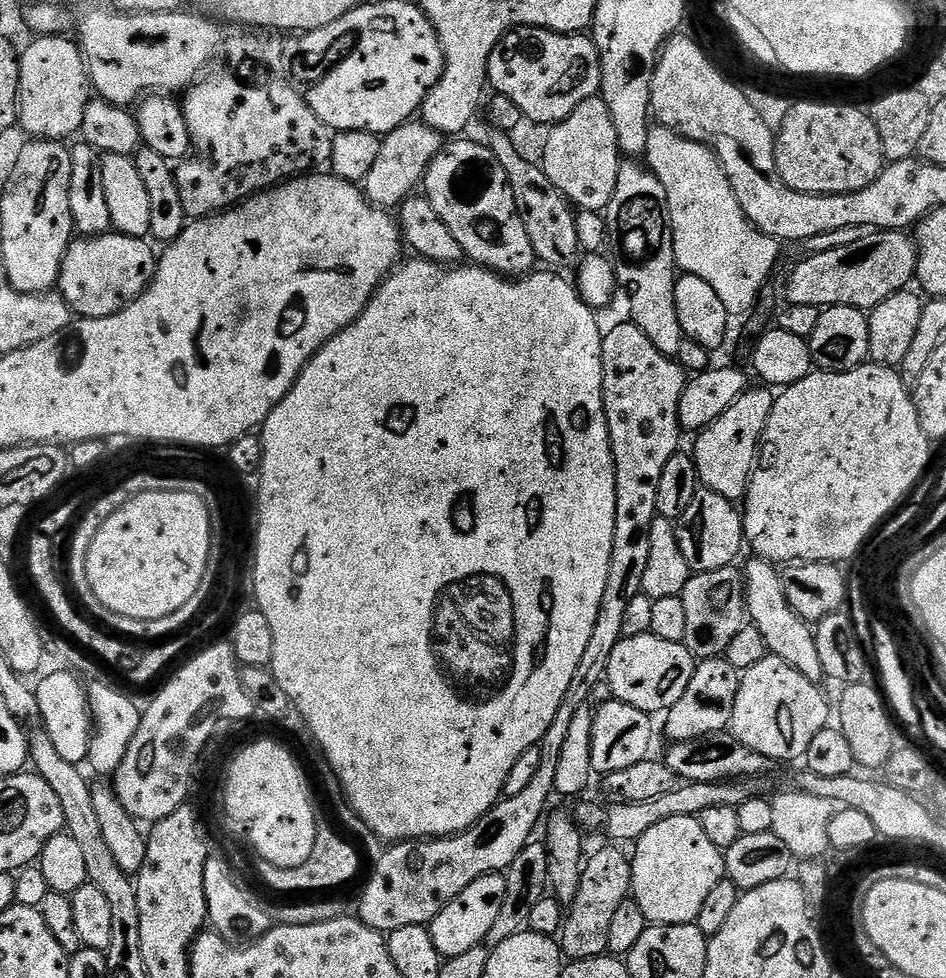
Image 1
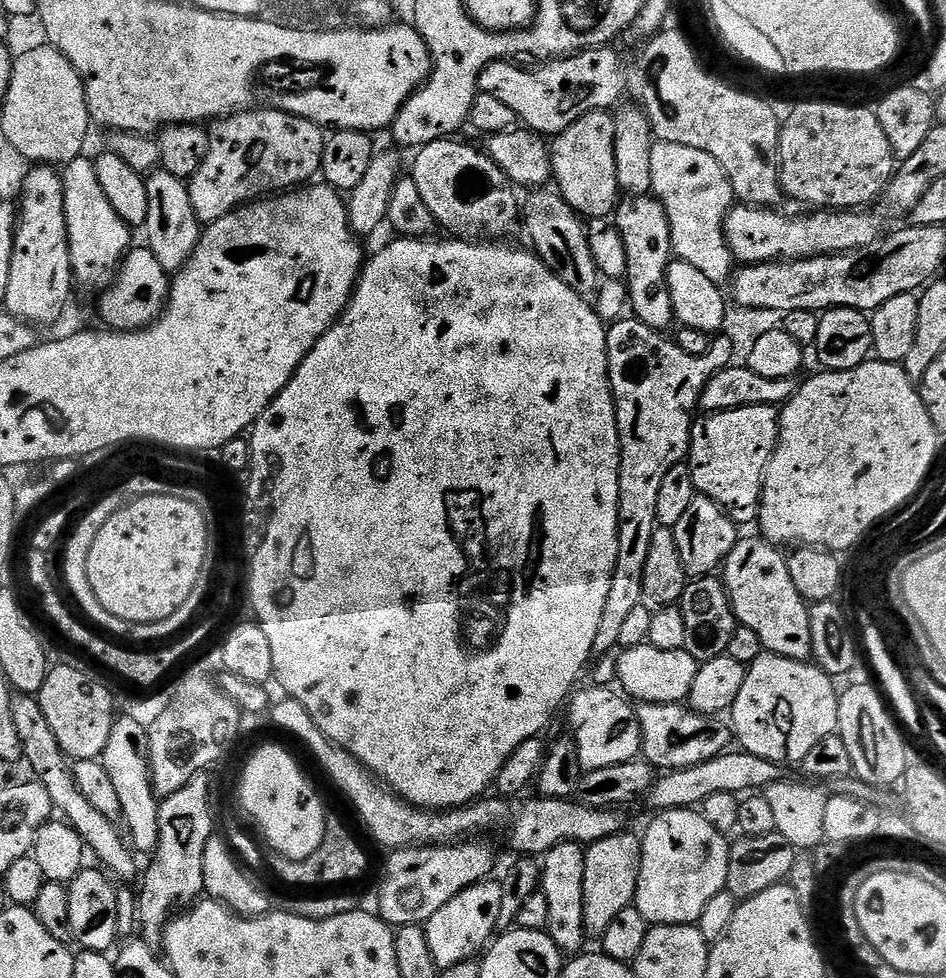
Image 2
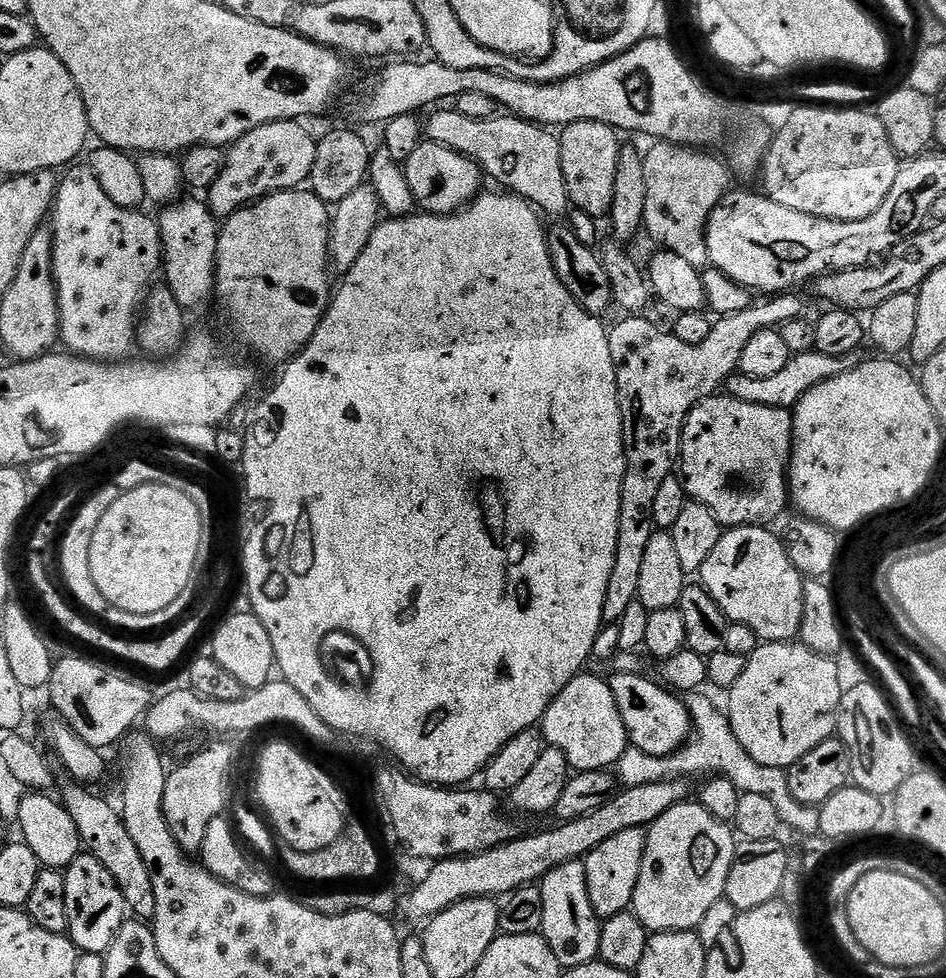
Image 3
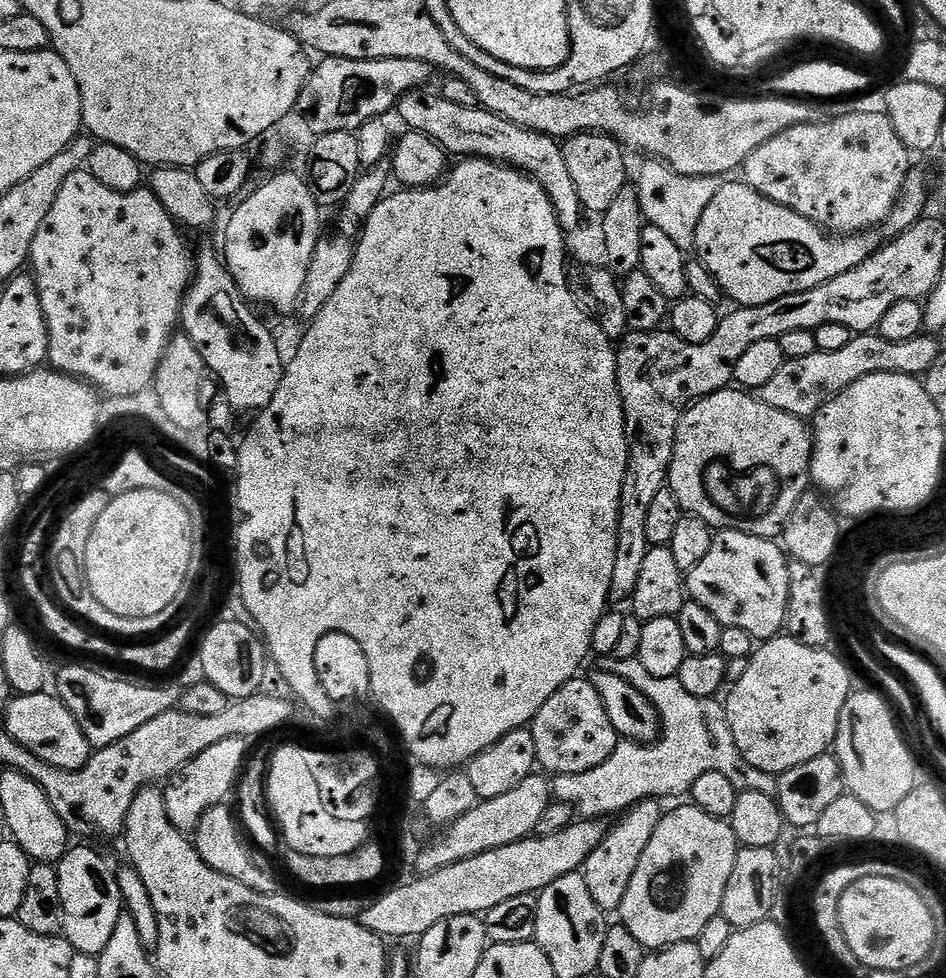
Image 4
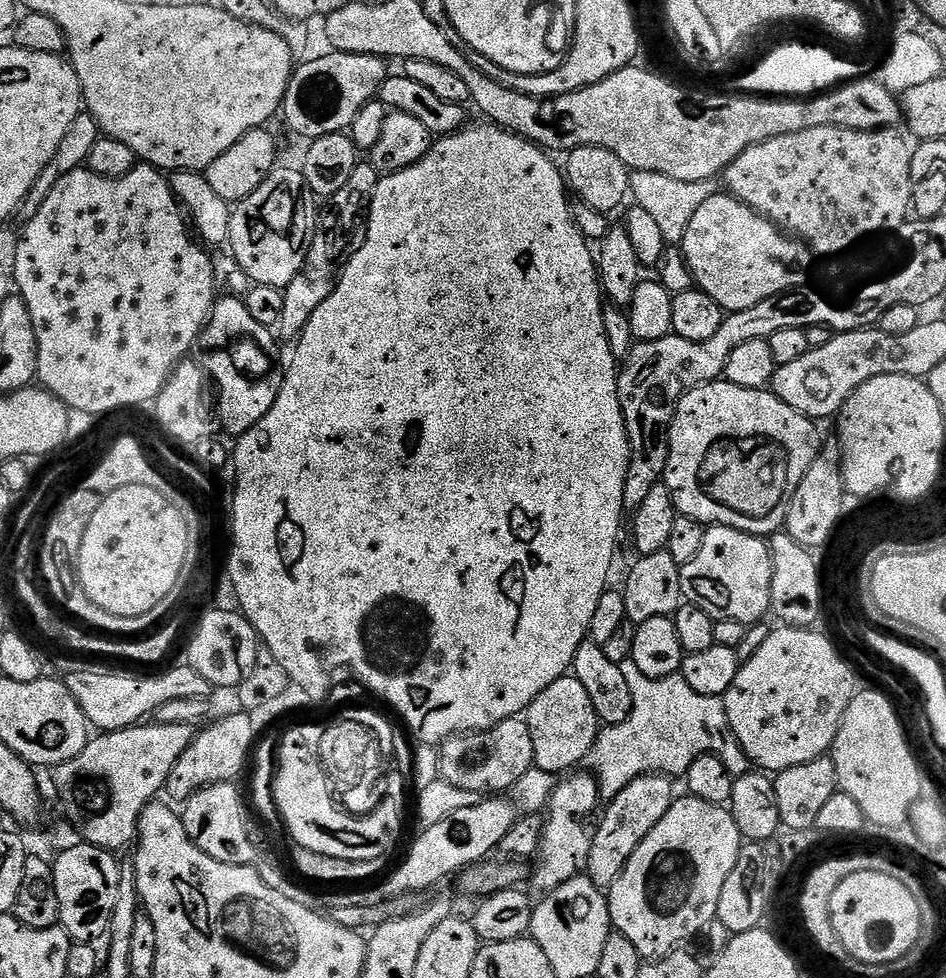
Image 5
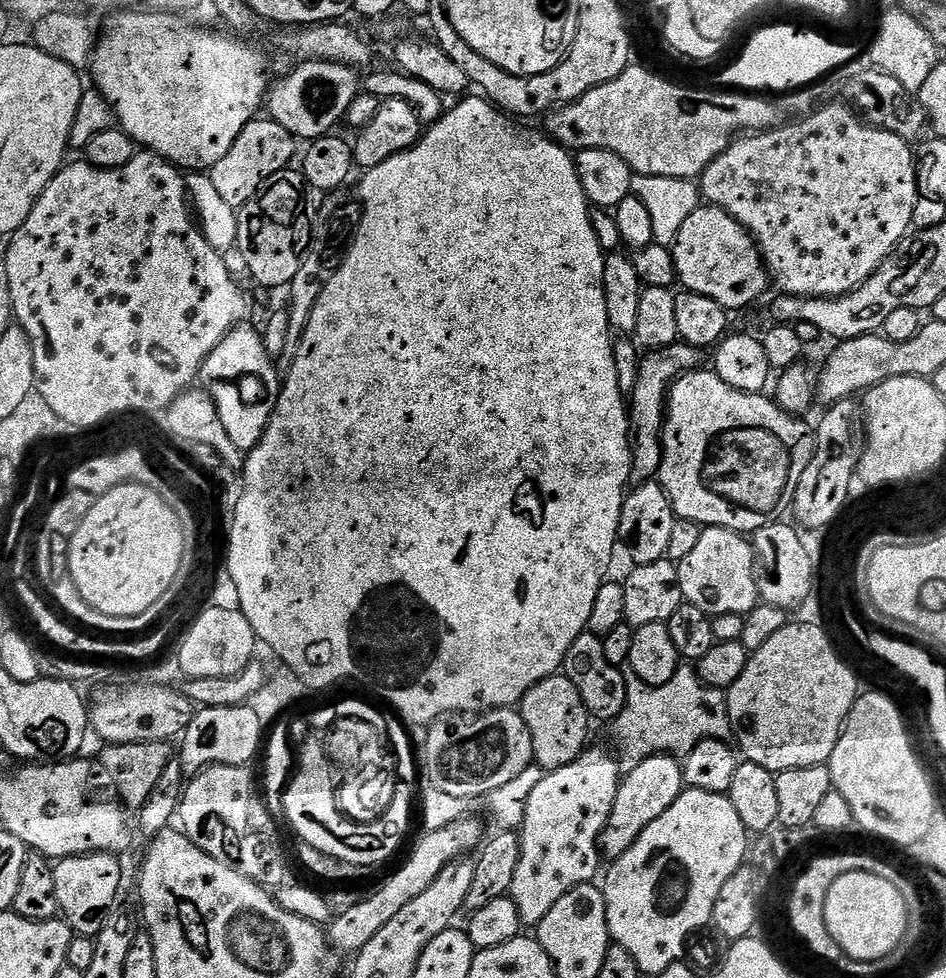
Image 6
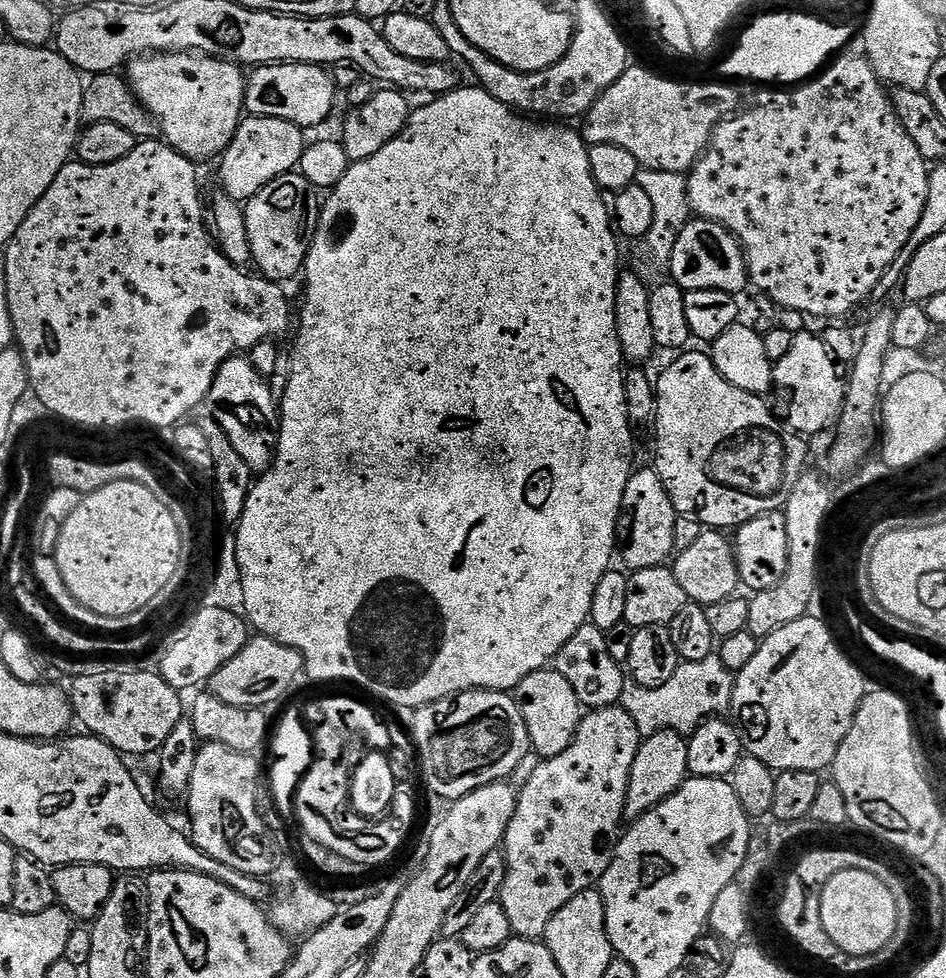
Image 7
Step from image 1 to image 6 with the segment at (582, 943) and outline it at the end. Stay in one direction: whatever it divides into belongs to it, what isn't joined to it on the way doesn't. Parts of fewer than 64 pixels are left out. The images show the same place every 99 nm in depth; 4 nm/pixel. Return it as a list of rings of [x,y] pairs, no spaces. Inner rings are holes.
[[[671,754],[651,756],[633,765],[628,771],[621,779],[620,789],[614,798],[614,810],[599,842],[603,855],[612,862],[622,858],[622,854],[626,854],[626,850],[638,842],[642,830],[646,830],[650,822],[662,818],[662,814],[666,814],[666,810],[678,802],[686,787],[681,761]]]

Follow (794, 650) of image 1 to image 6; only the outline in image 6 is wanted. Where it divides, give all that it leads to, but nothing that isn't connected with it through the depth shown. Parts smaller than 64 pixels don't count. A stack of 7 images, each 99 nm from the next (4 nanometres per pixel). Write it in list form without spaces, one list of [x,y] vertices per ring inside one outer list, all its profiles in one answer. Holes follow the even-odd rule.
[[[705,527],[698,538],[698,546],[694,546],[693,553],[679,561],[678,567],[685,601],[698,606],[698,610],[702,610],[707,616],[715,618],[734,614],[747,617],[748,613],[758,607],[760,591],[756,585],[756,555],[751,543],[739,532],[731,532],[728,528]]]

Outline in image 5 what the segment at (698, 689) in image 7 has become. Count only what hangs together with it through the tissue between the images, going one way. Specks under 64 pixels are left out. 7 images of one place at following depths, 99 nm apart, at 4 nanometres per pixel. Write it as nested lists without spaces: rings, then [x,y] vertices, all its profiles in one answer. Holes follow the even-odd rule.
[[[629,658],[620,663],[622,678],[626,678],[626,686],[630,686],[632,695],[632,709],[621,724],[609,724],[601,727],[596,736],[594,746],[588,751],[587,767],[591,775],[596,777],[596,785],[600,788],[600,795],[605,801],[611,802],[615,796],[630,782],[634,782],[639,776],[667,776],[669,778],[687,777],[690,766],[703,756],[716,756],[726,766],[726,770],[733,778],[753,771],[754,765],[742,750],[742,746],[732,733],[732,727],[726,714],[726,706],[723,699],[718,696],[698,694],[684,681],[683,676],[667,676],[666,678],[646,678],[638,666]]]

